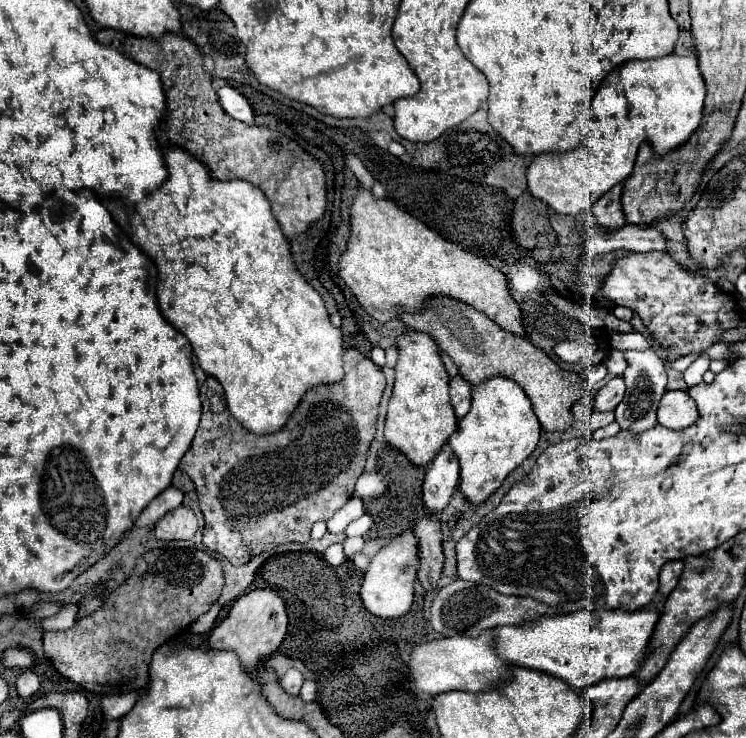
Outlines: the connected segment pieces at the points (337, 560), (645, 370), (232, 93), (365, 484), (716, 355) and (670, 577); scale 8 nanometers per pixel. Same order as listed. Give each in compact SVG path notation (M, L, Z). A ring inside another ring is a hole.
M332 544L326 552L324 552L324 558L330 566L340 566L346 562L346 554L342 550L342 544Z
M628 350L628 352L624 352L624 356L628 360L628 368L624 372L626 394L624 394L622 402L616 406L616 422L622 430L632 430L632 432L640 434L658 424L656 410L658 410L658 402L660 402L662 394L666 392L668 376L664 370L664 362L658 358L658 354L654 350L646 350L646 352Z
M222 86L218 90L218 98L220 98L220 104L226 110L226 114L230 114L234 120L240 120L246 124L254 122L254 110L252 110L250 102L238 90L234 90L232 86Z
M370 472L370 474L362 474L356 482L356 496L358 498L372 498L372 496L380 496L386 490L386 480L382 474L378 472Z
M718 342L718 344L710 346L708 350L704 350L702 354L706 354L710 360L726 360L726 354L728 354L726 342Z
M672 560L672 562L664 564L664 568L660 572L660 588L658 588L658 592L662 596L668 596L674 590L674 586L680 578L680 572L682 572L682 560Z

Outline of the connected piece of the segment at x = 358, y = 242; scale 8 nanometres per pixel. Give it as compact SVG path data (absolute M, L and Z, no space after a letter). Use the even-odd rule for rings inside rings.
M366 188L356 190L350 206L350 240L348 240L348 248L342 252L338 260L338 276L358 298L360 306L378 322L388 322L390 318L396 318L398 312L394 312L394 308L414 312L424 298L434 294L446 294L484 312L490 320L494 320L504 330L510 330L512 334L524 334L520 326L520 308L512 300L506 278L500 270L490 266L482 256L474 256L472 252L460 248L458 244L442 238L436 230L428 228L424 222L410 216L408 212L400 210L394 202L386 198L382 200L376 198Z

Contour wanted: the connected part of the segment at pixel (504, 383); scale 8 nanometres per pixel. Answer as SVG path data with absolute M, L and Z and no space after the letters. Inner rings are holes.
M492 376L492 378L486 378L478 386L472 386L472 408L458 422L456 432L448 440L448 446L452 446L456 458L460 460L460 490L462 490L462 494L472 504L484 502L502 484L502 480L532 454L532 450L538 444L540 430L542 430L542 426L540 426L540 422L538 422L538 418L532 410L532 404L530 404L528 396L510 378Z

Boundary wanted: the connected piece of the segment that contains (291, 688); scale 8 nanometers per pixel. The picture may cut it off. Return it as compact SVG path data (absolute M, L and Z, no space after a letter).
M290 668L290 670L280 678L280 684L282 684L282 688L284 688L288 694L298 694L302 682L304 682L304 678L302 678L302 674L300 674L296 668Z

